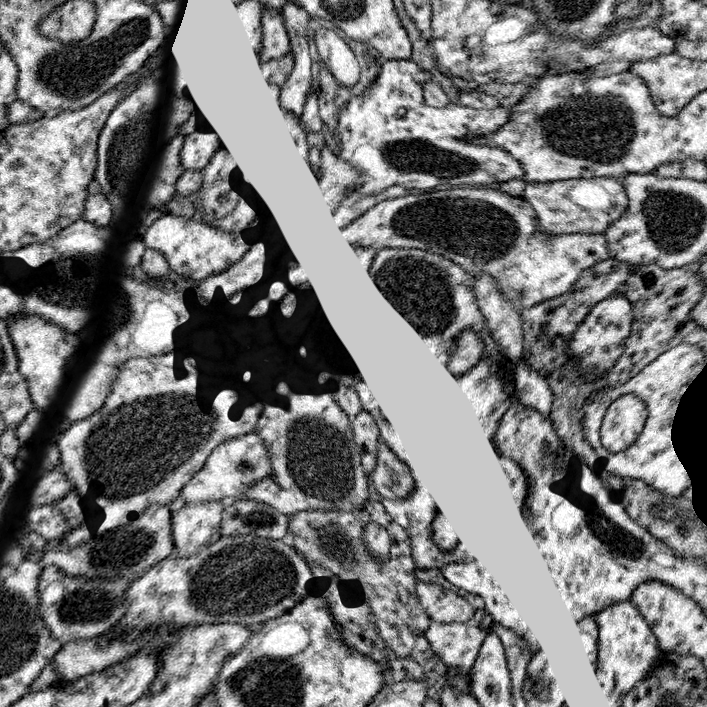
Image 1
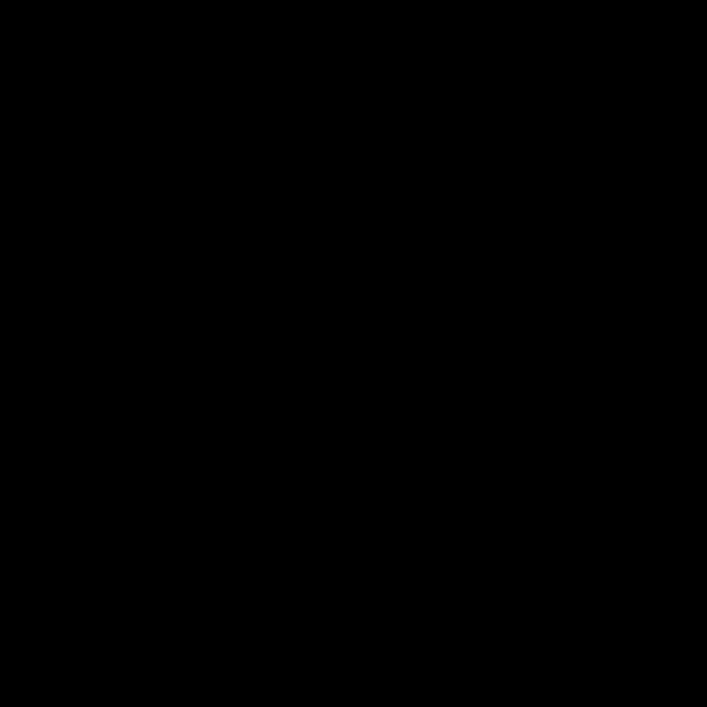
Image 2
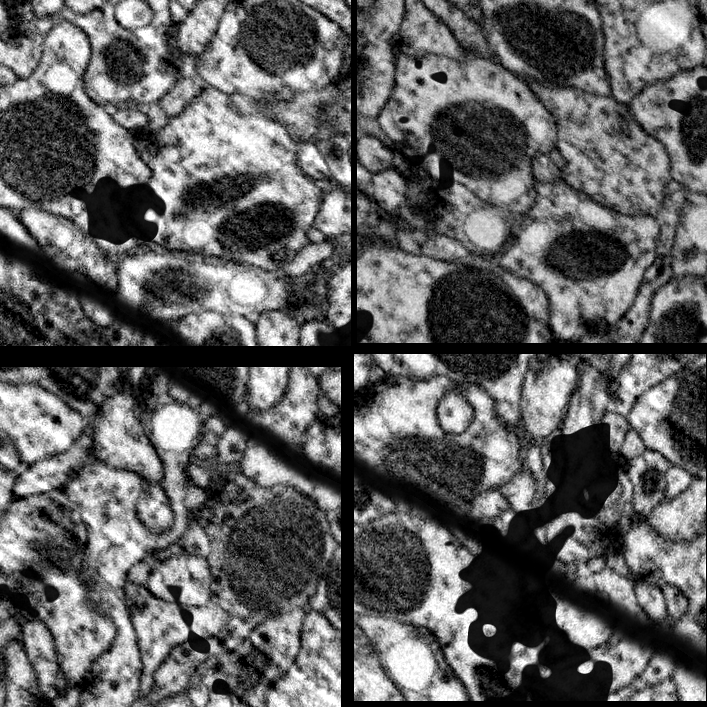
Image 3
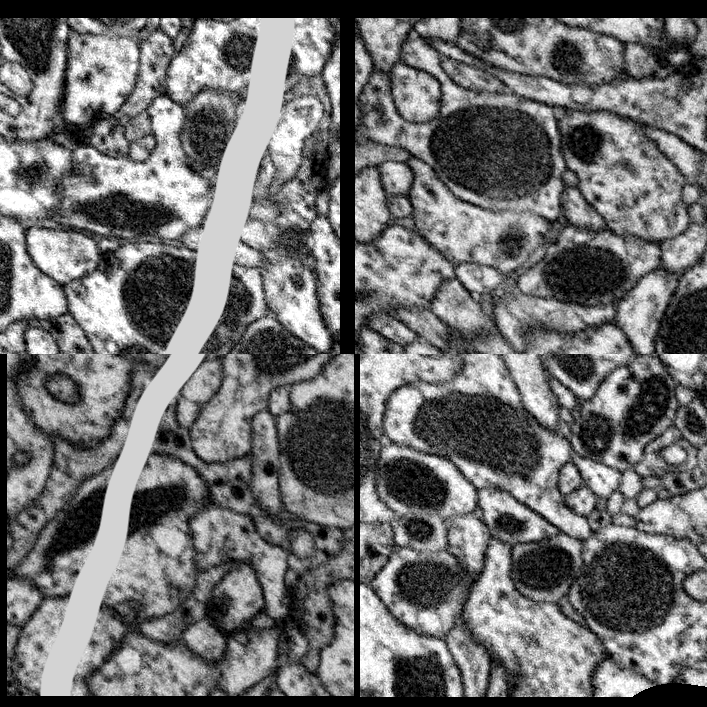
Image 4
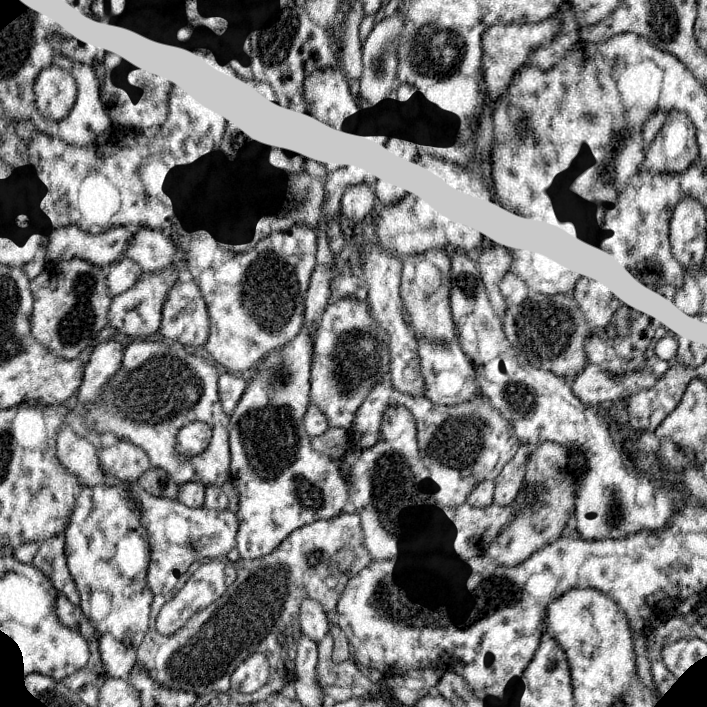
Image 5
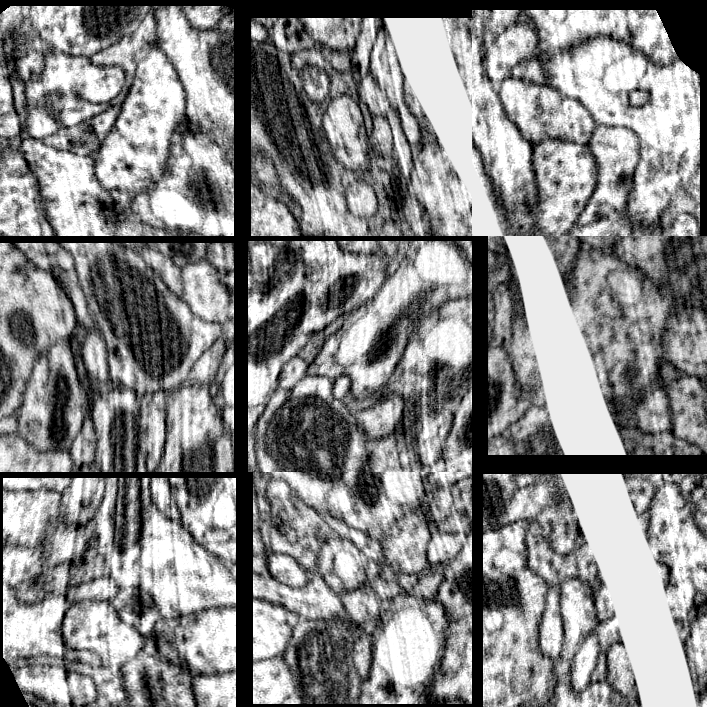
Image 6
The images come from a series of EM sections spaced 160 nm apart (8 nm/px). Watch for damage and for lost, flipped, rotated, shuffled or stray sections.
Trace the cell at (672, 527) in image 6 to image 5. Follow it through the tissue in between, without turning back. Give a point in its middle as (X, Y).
(568, 142)

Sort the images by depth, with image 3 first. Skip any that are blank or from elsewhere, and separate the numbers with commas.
3, 1, 4, 5, 6

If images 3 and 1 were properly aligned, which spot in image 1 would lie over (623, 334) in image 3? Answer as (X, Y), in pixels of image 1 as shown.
(19, 348)

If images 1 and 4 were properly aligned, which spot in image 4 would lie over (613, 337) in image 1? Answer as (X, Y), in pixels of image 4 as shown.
(56, 364)

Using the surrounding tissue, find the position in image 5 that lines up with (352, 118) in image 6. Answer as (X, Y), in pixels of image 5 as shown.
(291, 644)

